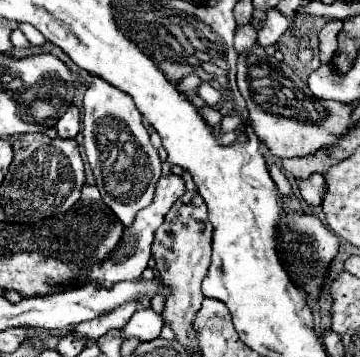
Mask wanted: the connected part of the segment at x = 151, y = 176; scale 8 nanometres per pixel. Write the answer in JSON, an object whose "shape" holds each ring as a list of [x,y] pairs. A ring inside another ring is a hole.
{"shape":[[[93,77],[83,99],[81,147],[93,169],[101,199],[123,225],[131,225],[135,215],[153,201],[155,185],[161,177],[161,159],[149,141],[149,131],[145,129],[133,99],[99,77]]]}

